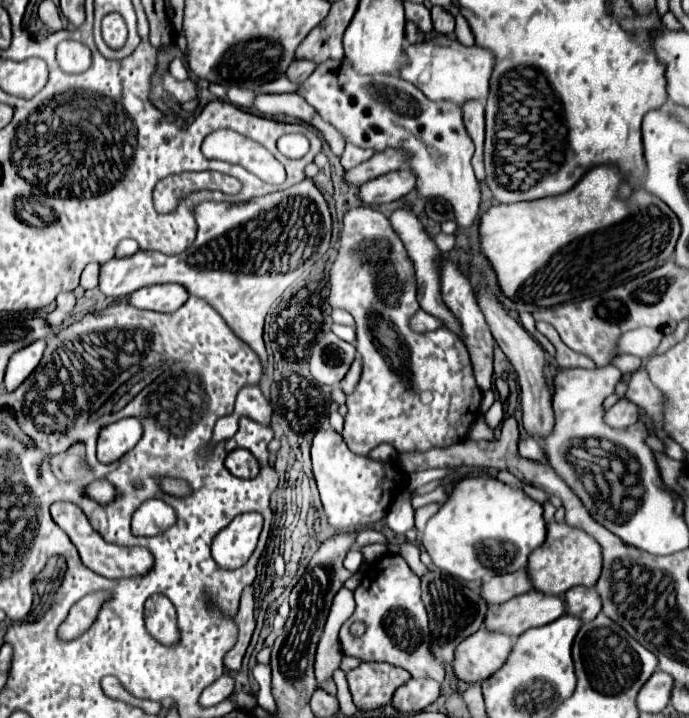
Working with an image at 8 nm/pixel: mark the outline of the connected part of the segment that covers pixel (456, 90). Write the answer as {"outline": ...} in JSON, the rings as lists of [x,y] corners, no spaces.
{"outline":[[[438,36],[438,40],[426,40],[422,44],[416,46],[408,46],[406,54],[410,56],[410,68],[406,68],[406,72],[402,72],[402,78],[408,80],[410,84],[414,84],[418,90],[424,92],[424,96],[432,102],[438,100],[450,100],[456,106],[464,106],[470,100],[486,100],[488,92],[490,92],[490,76],[496,64],[496,58],[490,50],[480,48],[480,46],[462,46],[458,40],[450,40],[448,36]]]}

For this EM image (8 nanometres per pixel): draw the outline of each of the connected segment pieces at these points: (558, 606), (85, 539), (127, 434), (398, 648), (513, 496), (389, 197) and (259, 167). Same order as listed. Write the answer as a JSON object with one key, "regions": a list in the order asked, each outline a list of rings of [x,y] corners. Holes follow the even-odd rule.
{"regions":[[[[530,590],[504,604],[490,606],[490,612],[486,616],[486,628],[518,638],[528,628],[550,624],[564,614],[566,602],[562,596]]],[[[54,502],[50,506],[52,518],[54,522],[68,534],[68,538],[72,540],[72,544],[78,548],[78,554],[82,558],[82,562],[102,574],[104,578],[134,578],[134,576],[144,576],[152,570],[154,566],[154,556],[144,548],[144,546],[118,546],[118,544],[110,544],[106,542],[90,524],[88,518],[82,514],[82,510],[76,508],[76,504],[72,502]]],[[[122,418],[100,430],[98,460],[102,464],[116,462],[142,438],[142,422],[138,418]]],[[[386,554],[368,566],[360,586],[354,590],[356,612],[340,630],[340,644],[346,656],[362,658],[364,662],[388,662],[408,670],[412,676],[430,676],[438,682],[444,680],[444,666],[432,652],[428,614],[420,598],[420,578],[410,570],[402,556]],[[362,622],[366,632],[354,636],[350,626]]],[[[495,477],[466,478],[456,484],[450,500],[428,520],[422,532],[422,544],[438,568],[462,580],[482,582],[526,568],[528,556],[544,540],[542,506],[522,490],[506,486]]],[[[398,170],[390,172],[386,176],[378,176],[370,182],[366,182],[360,188],[360,198],[366,204],[382,204],[382,202],[392,202],[416,188],[416,174],[412,170]]],[[[230,130],[212,132],[202,144],[202,152],[206,158],[242,164],[246,170],[270,184],[282,184],[286,178],[282,164],[270,156],[266,148]]]]}

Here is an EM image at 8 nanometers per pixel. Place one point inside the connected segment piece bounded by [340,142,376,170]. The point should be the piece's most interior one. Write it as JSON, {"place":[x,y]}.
{"place":[353,155]}

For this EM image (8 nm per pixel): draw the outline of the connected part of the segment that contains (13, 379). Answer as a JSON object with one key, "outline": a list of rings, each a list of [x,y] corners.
{"outline":[[[36,340],[34,344],[14,352],[14,356],[10,358],[8,368],[6,368],[4,388],[10,392],[14,388],[18,388],[32,374],[32,370],[40,364],[44,350],[46,350],[46,340]]]}

